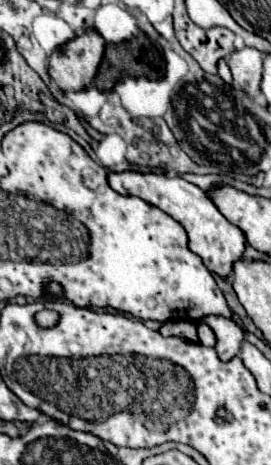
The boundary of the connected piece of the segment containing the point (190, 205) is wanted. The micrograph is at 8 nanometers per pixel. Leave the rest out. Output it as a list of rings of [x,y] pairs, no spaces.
[[[120,172],[120,174],[108,174],[108,182],[110,186],[122,194],[122,196],[138,196],[144,202],[148,202],[150,206],[160,208],[162,212],[166,212],[170,218],[174,218],[176,222],[180,222],[184,226],[184,230],[188,232],[188,244],[190,250],[194,254],[198,254],[204,262],[204,266],[220,276],[220,278],[228,278],[232,272],[232,264],[236,260],[242,260],[244,248],[246,248],[246,236],[244,232],[230,224],[220,210],[214,206],[212,198],[200,190],[198,186],[182,180],[182,178],[168,178],[166,174],[138,174],[138,172]]]

